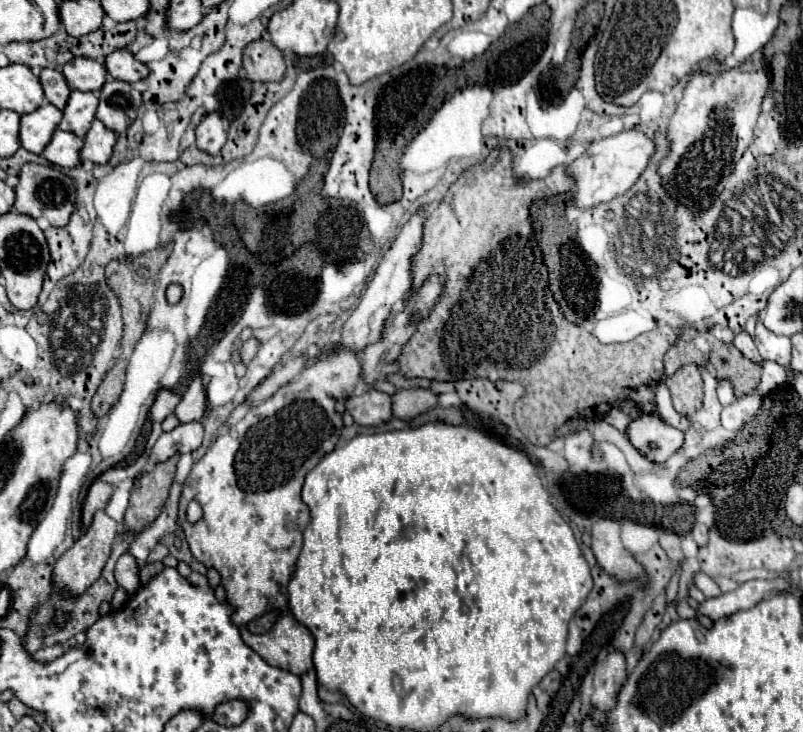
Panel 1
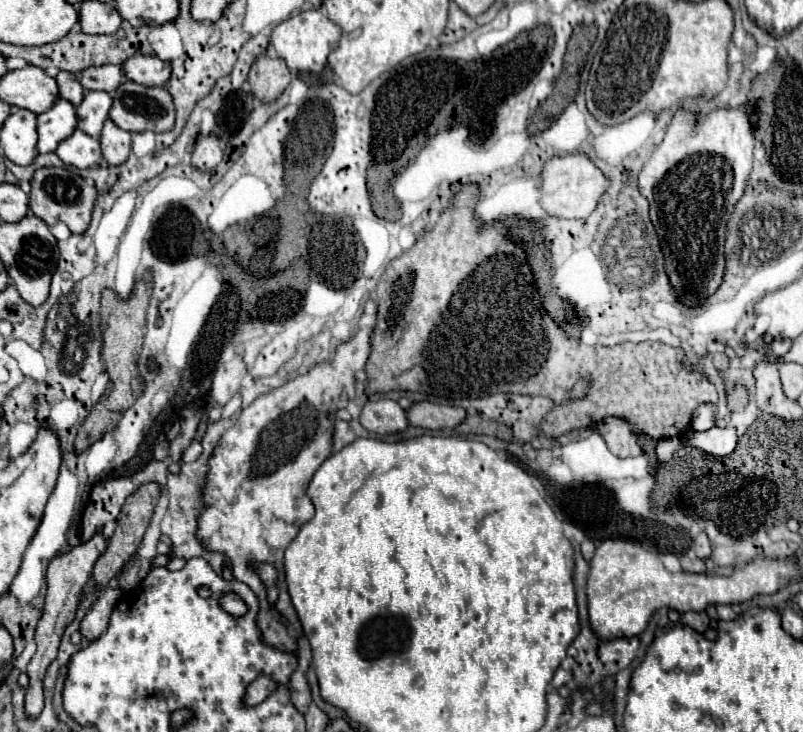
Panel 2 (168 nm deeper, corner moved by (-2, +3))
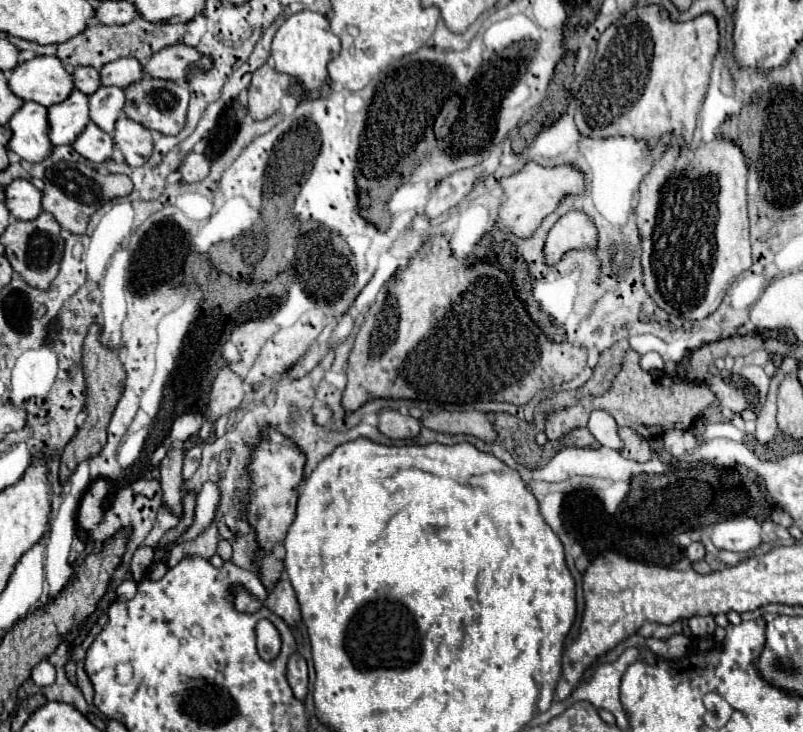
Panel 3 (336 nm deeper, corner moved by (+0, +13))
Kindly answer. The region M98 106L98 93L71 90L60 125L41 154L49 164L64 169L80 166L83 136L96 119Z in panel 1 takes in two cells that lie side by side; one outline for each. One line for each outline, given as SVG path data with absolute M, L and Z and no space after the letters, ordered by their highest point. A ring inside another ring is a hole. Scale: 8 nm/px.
M71 90L68 103L66 103L63 110L63 118L61 118L58 128L83 138L88 130L90 130L94 119L96 119L98 106L98 93Z
M57 128L41 156L57 168L74 168L80 166L83 146L83 138Z

